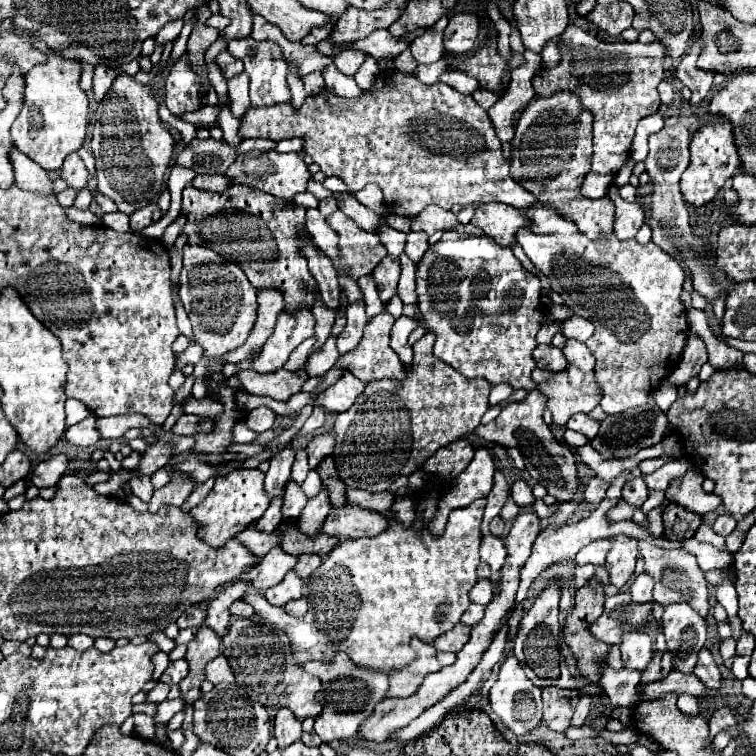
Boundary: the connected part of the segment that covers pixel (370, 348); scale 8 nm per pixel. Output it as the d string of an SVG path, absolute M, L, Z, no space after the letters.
M384 309L380 315L374 315L368 325L364 327L364 337L358 343L356 349L340 355L336 361L336 367L346 367L350 373L354 373L360 381L374 381L374 379L404 379L402 363L398 355L390 349L390 327L394 325L394 317Z

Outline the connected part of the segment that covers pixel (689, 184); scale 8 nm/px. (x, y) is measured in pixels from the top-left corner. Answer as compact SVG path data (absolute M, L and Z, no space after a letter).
M712 117L708 125L698 127L698 131L690 141L690 165L680 179L684 199L696 207L712 201L714 195L724 187L724 183L730 177L734 177L738 169L740 169L740 157L732 137L732 125L724 117Z

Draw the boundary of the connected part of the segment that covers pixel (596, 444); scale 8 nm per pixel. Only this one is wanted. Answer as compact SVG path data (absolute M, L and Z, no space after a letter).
M652 403L652 405L644 405L644 409L628 409L624 413L606 417L600 423L600 433L590 441L590 445L602 457L632 457L642 447L652 447L658 441L662 441L666 435L666 429L668 429L666 415L662 413L662 409L656 403Z

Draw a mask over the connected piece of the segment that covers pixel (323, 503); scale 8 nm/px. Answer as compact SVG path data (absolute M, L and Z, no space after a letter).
M324 487L318 491L318 495L314 495L308 505L304 507L304 511L300 513L300 519L298 519L298 527L302 533L306 535L316 535L322 521L326 519L326 515L330 513L332 505L328 501L328 493L324 493Z

